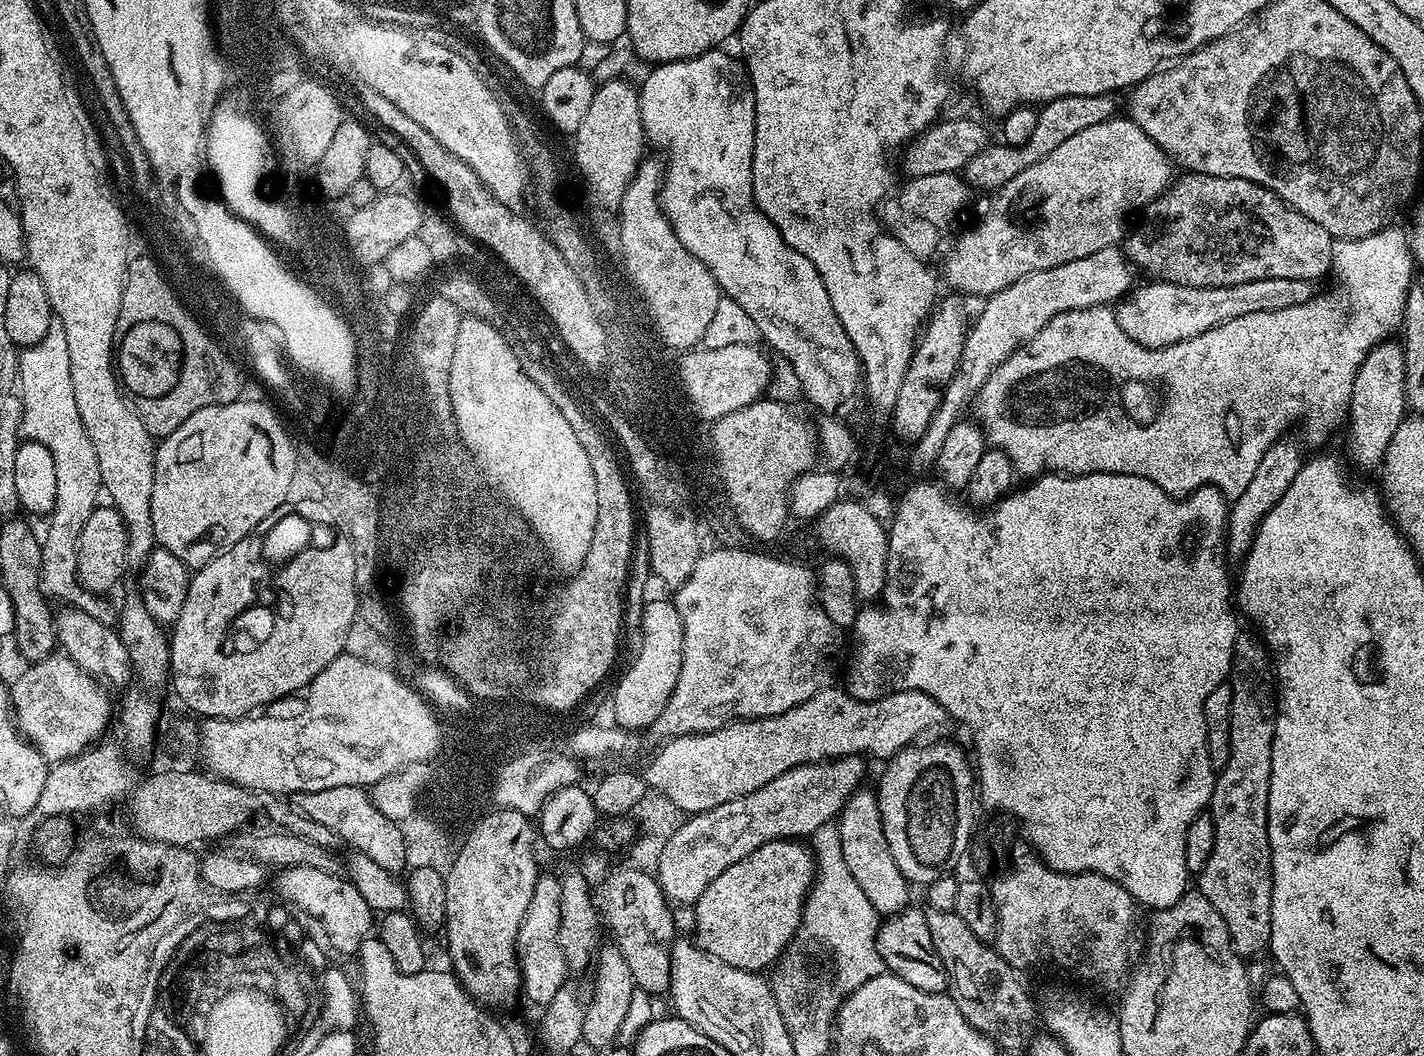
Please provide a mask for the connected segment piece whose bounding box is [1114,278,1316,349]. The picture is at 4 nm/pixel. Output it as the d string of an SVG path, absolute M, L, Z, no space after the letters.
M1270 278L1255 279L1252 282L1239 283L1230 287L1184 287L1181 284L1171 284L1168 281L1149 281L1144 286L1133 287L1114 308L1115 320L1130 338L1148 349L1165 348L1179 341L1189 340L1205 333L1210 328L1216 328L1226 321L1241 317L1243 314L1269 312L1270 310L1289 309L1290 306L1302 305L1312 300L1316 294L1315 283L1306 279Z

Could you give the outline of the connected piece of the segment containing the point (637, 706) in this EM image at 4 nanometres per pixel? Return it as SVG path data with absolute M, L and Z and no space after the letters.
M663 598L649 600L644 606L638 612L638 618L644 621L644 651L640 654L640 661L627 665L628 668L612 696L615 725L627 732L635 732L638 728L651 729L655 725L658 714L662 714L666 702L670 702L674 694L678 670L682 666L684 635L675 603L671 599Z

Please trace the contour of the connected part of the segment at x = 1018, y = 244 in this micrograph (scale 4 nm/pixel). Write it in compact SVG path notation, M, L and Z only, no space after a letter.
M1113 118L1081 130L1066 138L1058 150L1046 154L1042 162L1026 166L1022 174L1014 174L1004 188L981 195L984 197L975 201L976 225L966 229L949 250L944 260L943 283L945 280L952 287L949 289L965 297L987 298L1018 282L1024 275L1050 270L1051 267L1119 245L1126 234L1124 223L1128 215L1139 213L1167 190L1174 179L1172 168L1174 164L1170 157L1130 119Z

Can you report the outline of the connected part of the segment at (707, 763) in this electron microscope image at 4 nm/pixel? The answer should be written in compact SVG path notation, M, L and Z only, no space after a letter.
M829 686L821 688L820 691L815 692L810 698L806 698L806 702L802 702L798 706L794 706L777 716L767 716L761 720L734 720L731 724L722 726L713 732L703 732L702 734L694 734L693 736L674 736L665 739L661 743L664 745L649 758L648 765L642 768L642 777L649 789L664 794L681 813L695 814L705 812L706 810L714 810L714 806L722 806L722 802L730 802L734 798L742 798L746 794L750 794L754 790L766 786L766 782L778 778L778 774L786 774L786 770L794 770L803 764L818 764L822 760L835 760L837 756L859 756L861 754L868 758L877 756L880 762L887 762L892 757L898 755L903 748L917 743L923 737L920 736L923 732L928 732L931 728L938 727L943 720L946 720L944 707L934 698L930 698L913 688L907 688L901 692L887 692L886 695L879 696L877 700L859 700L849 694L843 687L837 686L835 688L835 686Z

